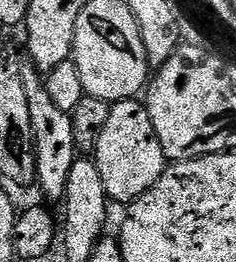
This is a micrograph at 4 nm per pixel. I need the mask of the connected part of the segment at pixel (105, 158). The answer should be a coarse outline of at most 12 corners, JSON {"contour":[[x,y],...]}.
{"contour":[[138,100],[111,105],[92,157],[129,204],[168,165]]}

